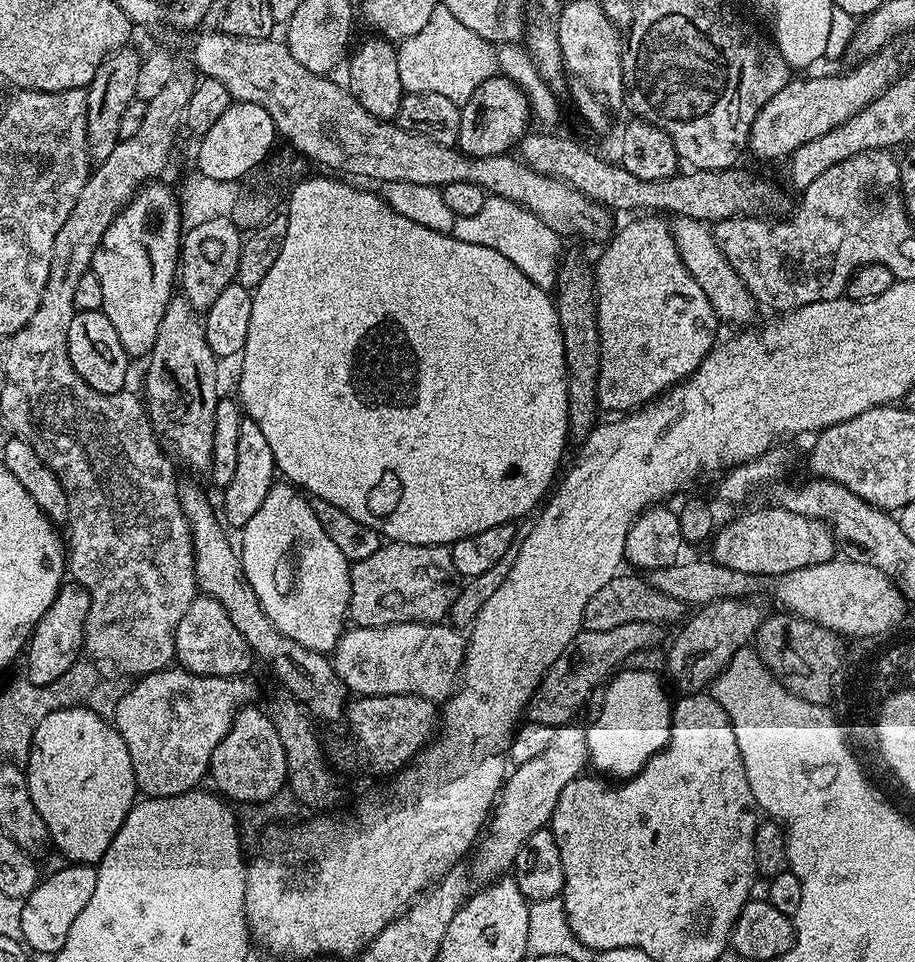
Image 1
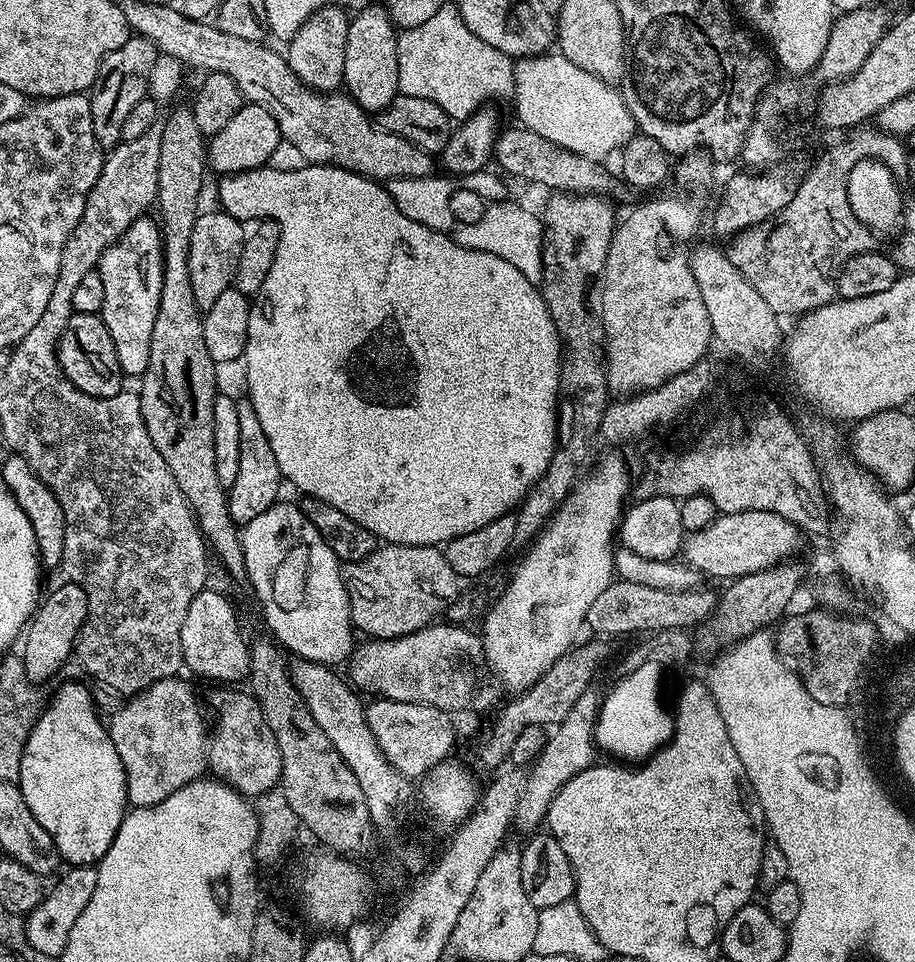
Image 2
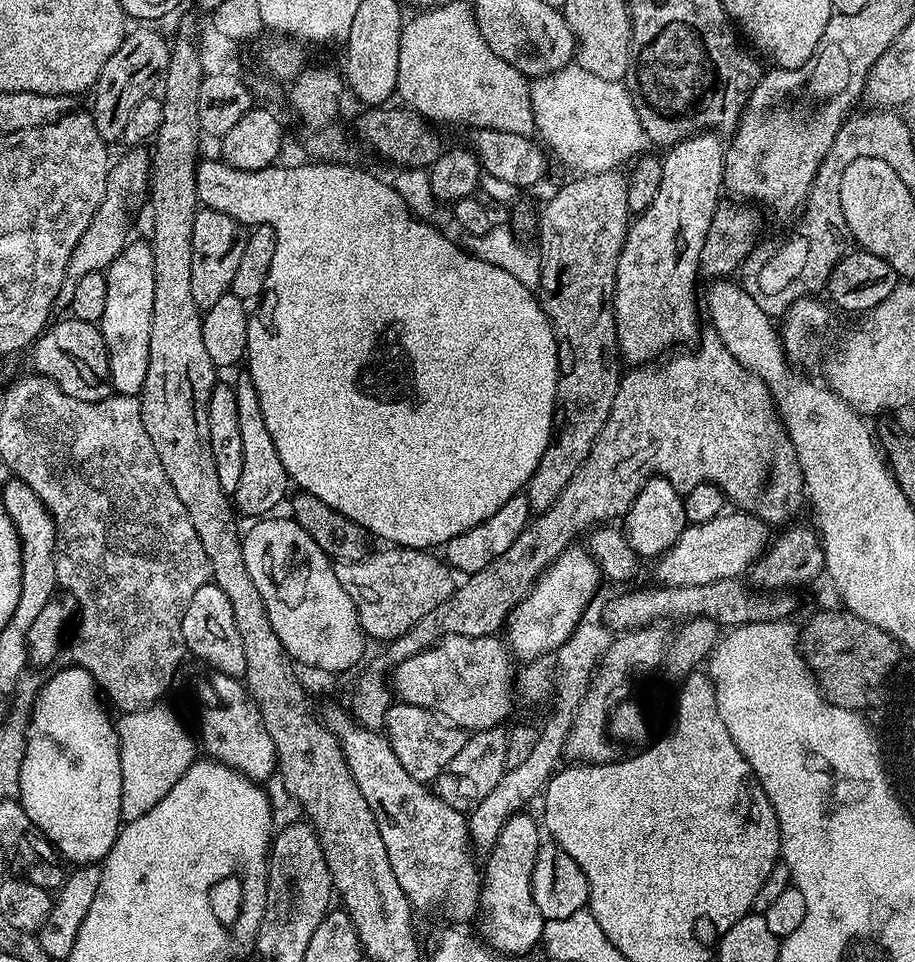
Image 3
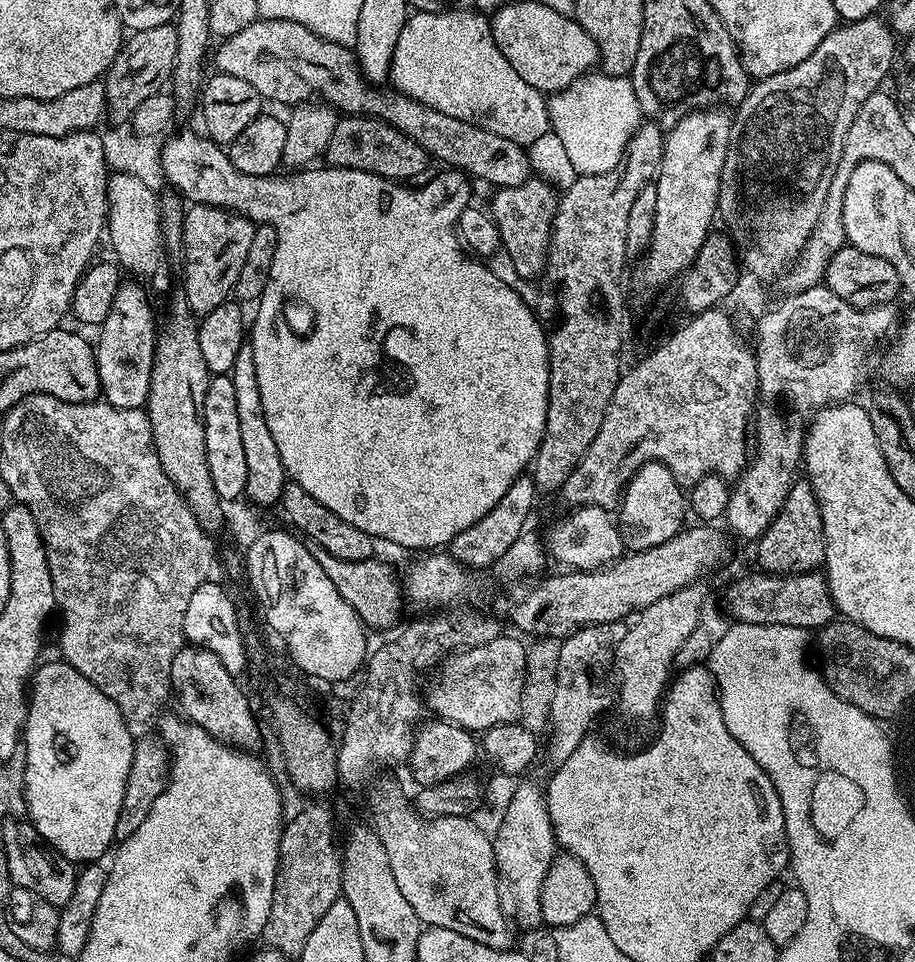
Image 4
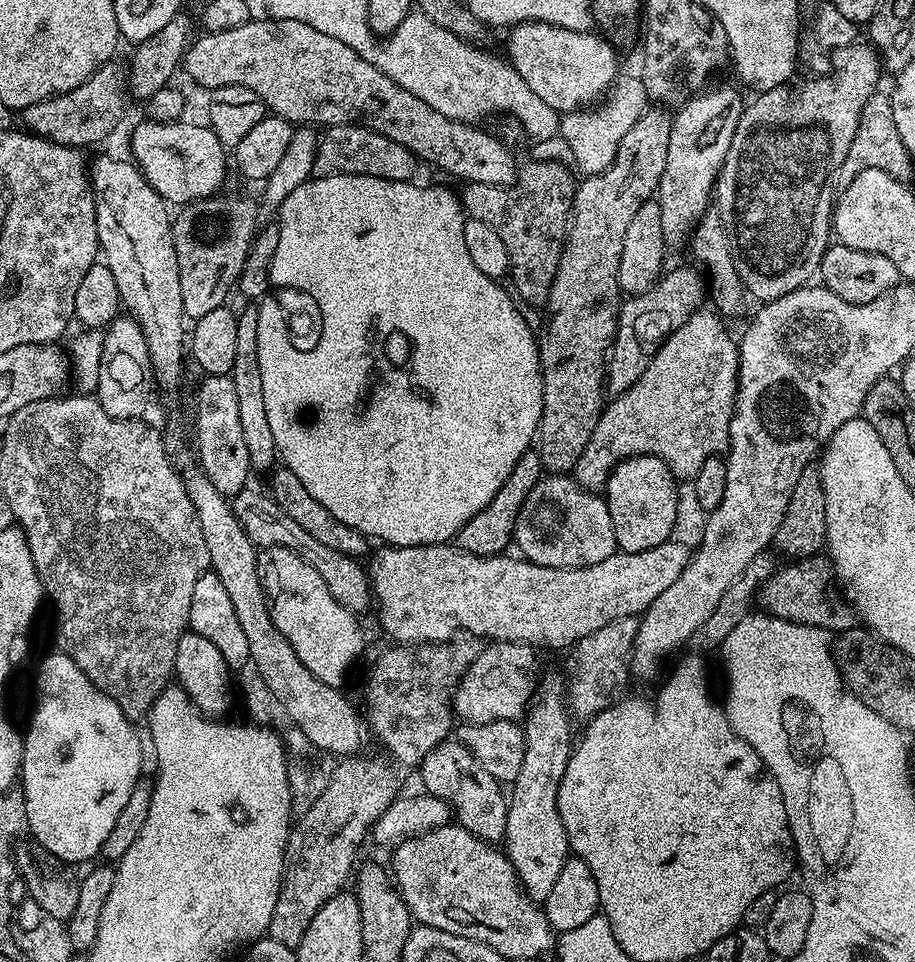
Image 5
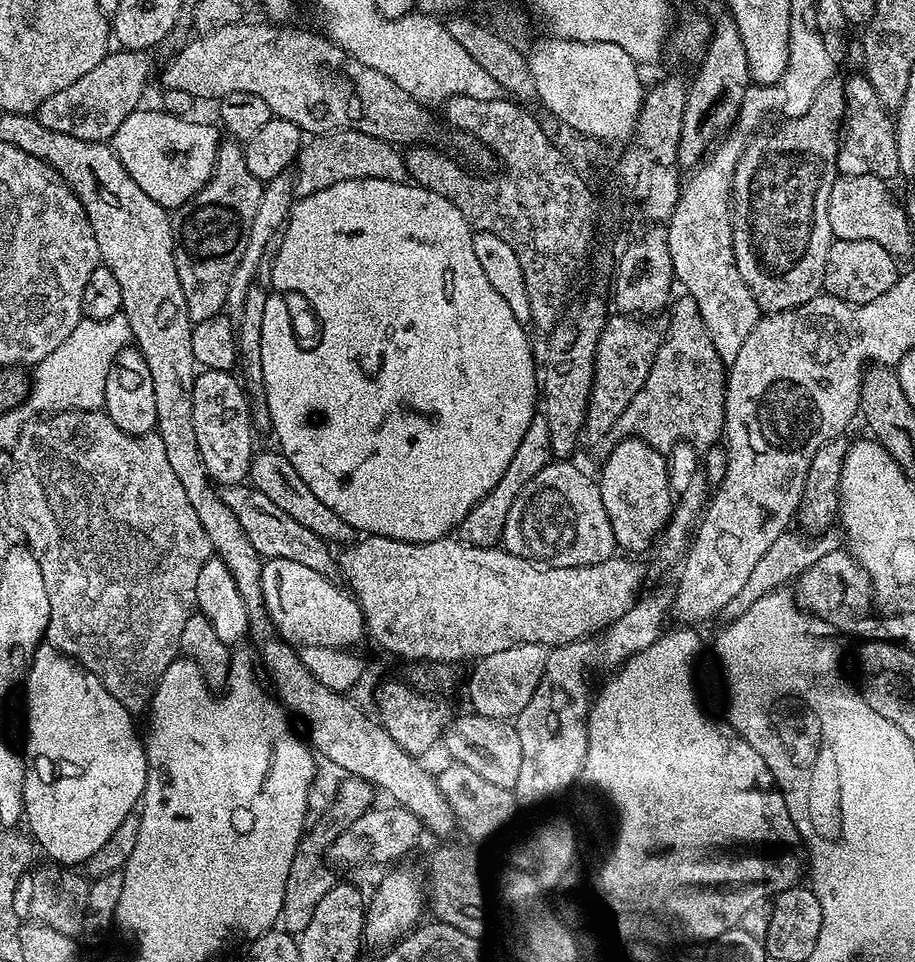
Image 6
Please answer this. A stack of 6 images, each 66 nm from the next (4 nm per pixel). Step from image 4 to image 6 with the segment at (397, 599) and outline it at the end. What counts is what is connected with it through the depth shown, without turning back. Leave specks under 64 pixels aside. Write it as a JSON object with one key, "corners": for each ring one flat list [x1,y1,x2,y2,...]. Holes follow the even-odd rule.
{"corners":[[247,483,229,484,223,489,223,500,238,520,238,526,246,530,246,538,250,538,250,546,262,558,269,560,289,560,299,562,302,566,310,566,310,570,318,570,318,574,332,578,338,572,338,560,333,549,325,544,318,534,306,530,299,522,294,522,290,514,285,514,279,506,274,506,266,494]]}

